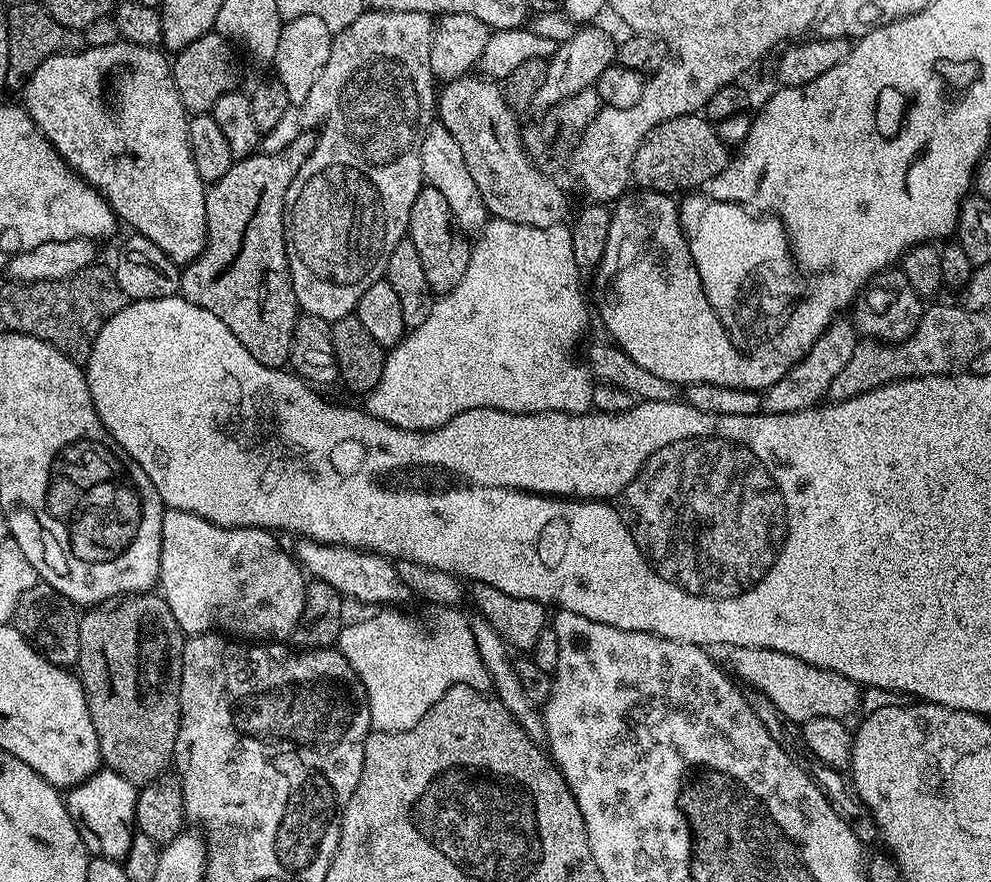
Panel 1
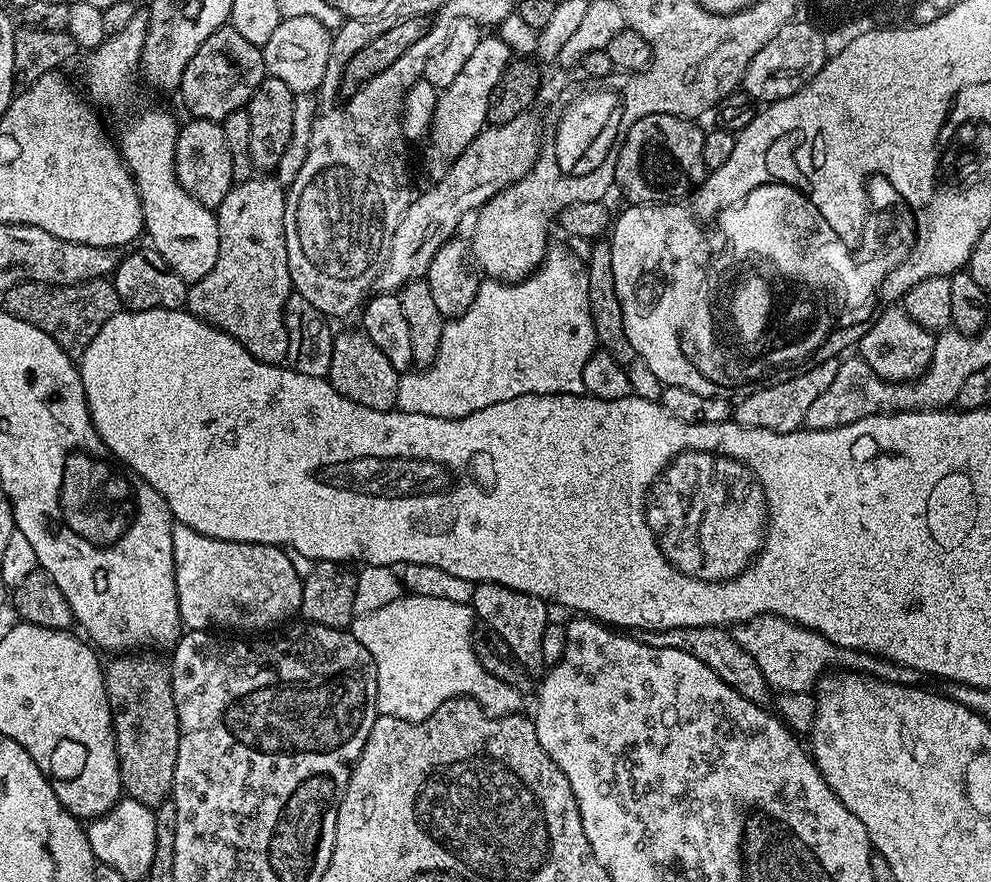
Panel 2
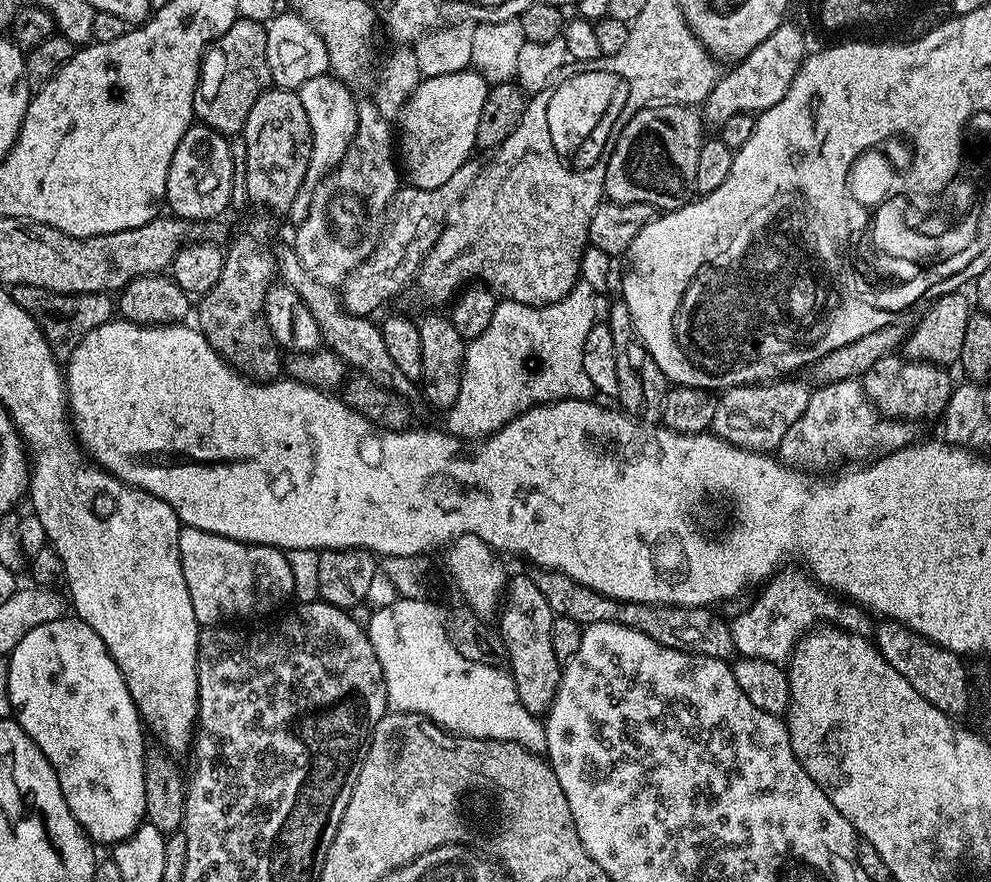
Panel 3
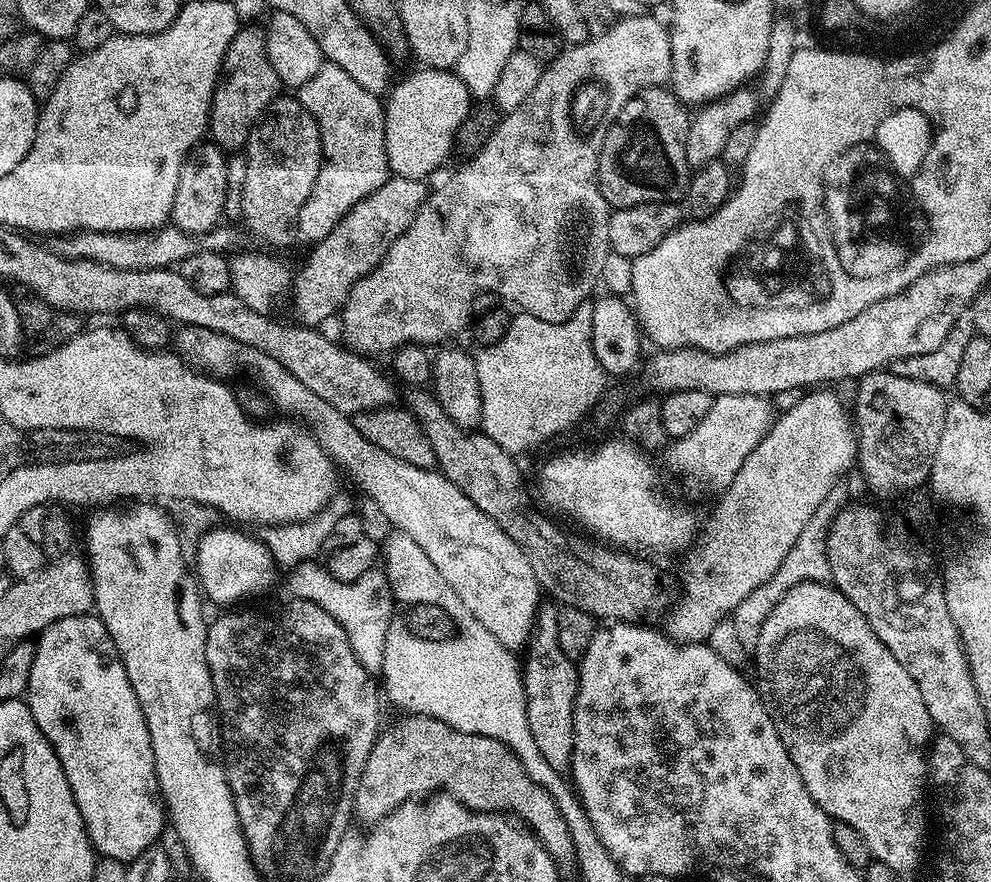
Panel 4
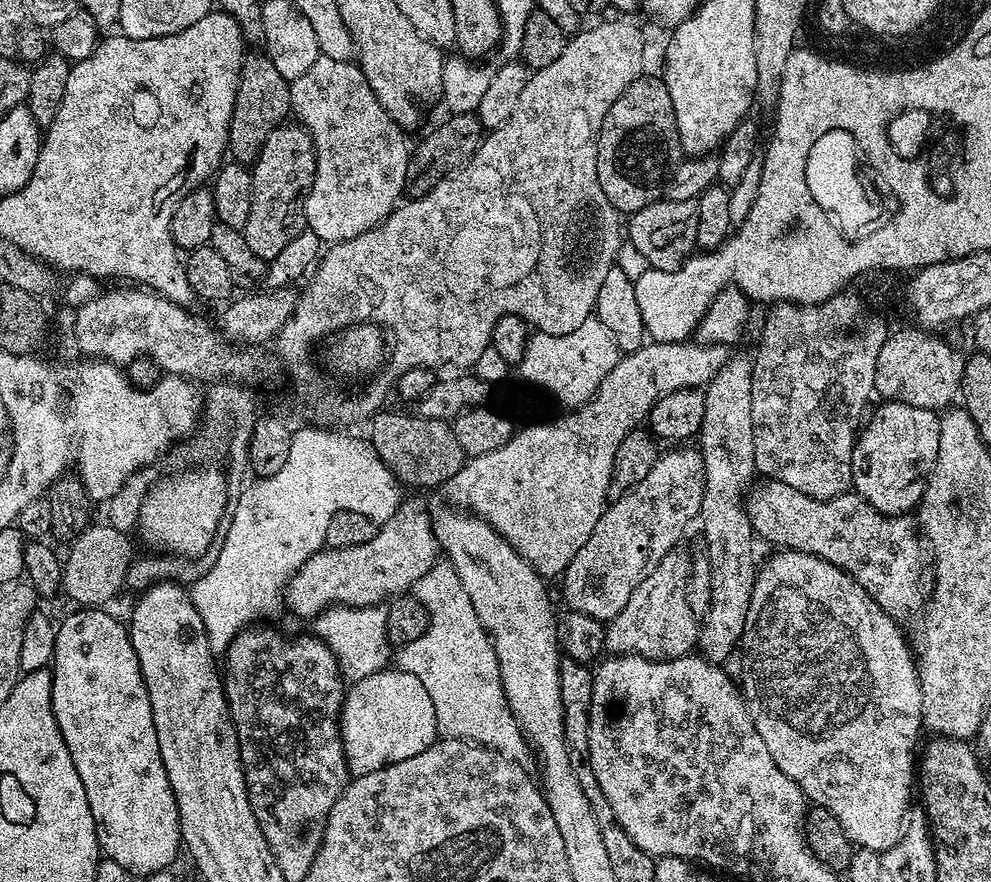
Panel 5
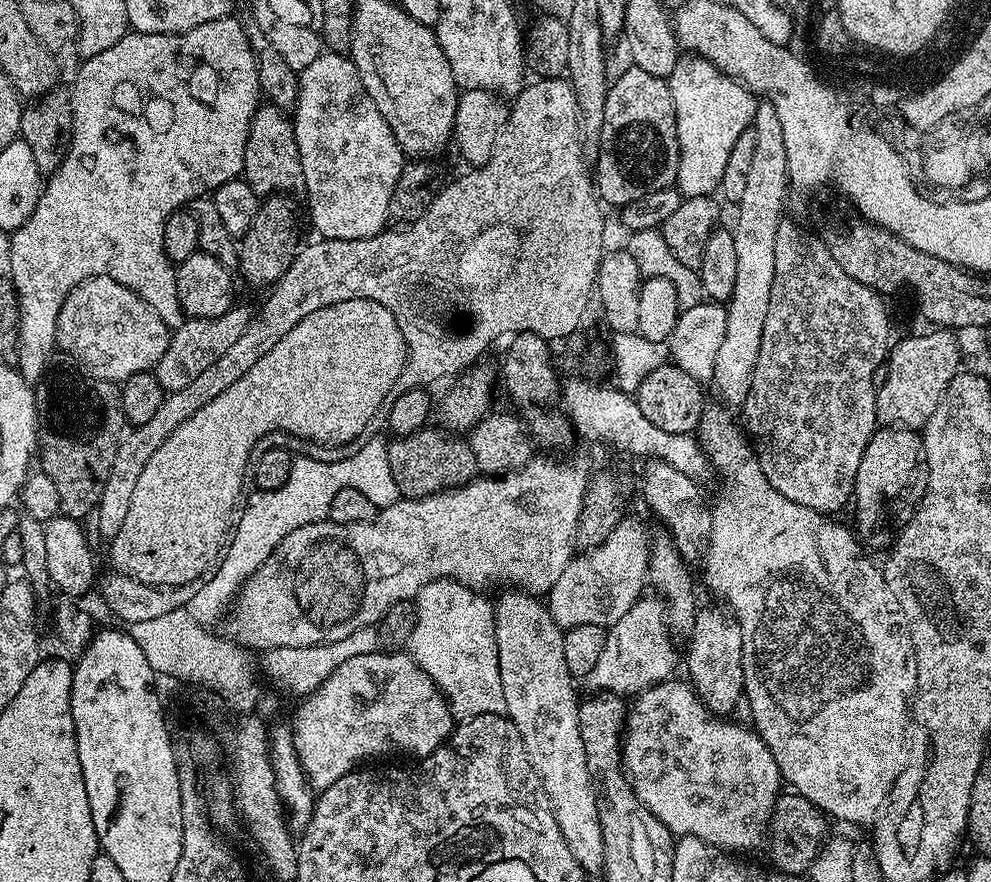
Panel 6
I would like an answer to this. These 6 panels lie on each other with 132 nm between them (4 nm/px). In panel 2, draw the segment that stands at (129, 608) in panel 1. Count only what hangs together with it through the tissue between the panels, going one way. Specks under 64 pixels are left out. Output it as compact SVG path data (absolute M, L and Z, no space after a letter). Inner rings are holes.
M116 654L111 657L112 661L104 664L104 681L106 682L106 698L110 702L112 711L112 729L116 735L116 753L118 754L118 766L120 767L120 787L123 795L130 800L142 802L150 809L157 809L171 797L172 783L174 782L174 766L178 762L178 738L180 727L178 726L178 710L172 693L172 673L169 665L159 660L156 654Z

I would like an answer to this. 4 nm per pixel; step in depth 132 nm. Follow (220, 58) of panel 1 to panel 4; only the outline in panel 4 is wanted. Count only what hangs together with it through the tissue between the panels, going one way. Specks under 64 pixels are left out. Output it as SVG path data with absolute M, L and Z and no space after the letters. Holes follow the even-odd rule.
M245 23L234 34L224 55L224 67L216 83L212 109L208 115L208 131L211 143L224 149L225 153L236 154L247 149L248 139L265 110L281 95L282 85L270 58L266 54L266 31L259 23Z

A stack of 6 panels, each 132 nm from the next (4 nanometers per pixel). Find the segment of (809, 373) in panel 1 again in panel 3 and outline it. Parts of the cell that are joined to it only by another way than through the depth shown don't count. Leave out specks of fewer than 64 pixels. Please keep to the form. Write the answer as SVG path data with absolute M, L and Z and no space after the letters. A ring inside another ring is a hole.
M796 378L727 389L716 401L711 431L734 446L755 452L771 453L779 449L782 438L786 438L786 430L802 418L802 410L806 410L806 402L810 402L813 393L811 387L807 388L802 381L792 379Z

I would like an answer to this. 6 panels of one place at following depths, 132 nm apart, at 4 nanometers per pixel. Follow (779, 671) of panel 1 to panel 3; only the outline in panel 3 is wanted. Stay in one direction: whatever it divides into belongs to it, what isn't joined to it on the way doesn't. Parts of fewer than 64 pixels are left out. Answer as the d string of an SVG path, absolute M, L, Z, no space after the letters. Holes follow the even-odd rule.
M782 570L772 579L759 589L760 597L753 602L749 608L744 608L736 617L731 617L730 627L732 629L732 637L734 638L734 646L736 652L741 657L750 656L752 658L762 658L766 662L783 665L791 660L792 651L796 649L796 643L800 641L800 637L805 635L806 630L811 629L817 623L819 616L825 616L828 622L844 622L840 620L848 620L847 627L852 630L864 630L867 626L869 617L865 615L859 607L844 606L848 608L839 608L825 589L821 588L807 571L788 572Z

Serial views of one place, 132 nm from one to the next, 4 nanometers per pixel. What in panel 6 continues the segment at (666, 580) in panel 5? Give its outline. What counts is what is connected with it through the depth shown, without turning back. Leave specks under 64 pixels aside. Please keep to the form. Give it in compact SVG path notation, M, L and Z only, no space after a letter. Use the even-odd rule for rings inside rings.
M645 595L637 600L618 622L614 622L606 634L606 646L602 654L598 657L598 663L594 665L594 670L586 678L586 684L592 687L591 691L596 694L615 694L621 698L632 698L655 684L663 684L665 680L673 675L676 668L676 648L672 645L673 633L668 627L668 617L664 610L663 600L655 595Z

